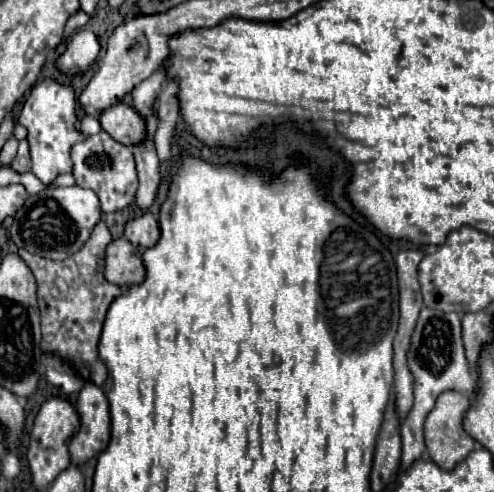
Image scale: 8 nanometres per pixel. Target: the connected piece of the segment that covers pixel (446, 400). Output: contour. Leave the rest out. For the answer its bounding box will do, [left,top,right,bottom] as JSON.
[425,391,475,471]

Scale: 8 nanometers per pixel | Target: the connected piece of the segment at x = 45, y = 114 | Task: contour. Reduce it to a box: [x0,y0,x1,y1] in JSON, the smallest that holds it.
[19,79,87,185]

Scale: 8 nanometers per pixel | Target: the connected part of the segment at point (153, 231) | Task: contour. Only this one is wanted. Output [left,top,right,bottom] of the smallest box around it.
[125,213,161,249]

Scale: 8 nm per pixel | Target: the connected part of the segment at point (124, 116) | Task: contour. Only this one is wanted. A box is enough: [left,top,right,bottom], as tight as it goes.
[99,103,147,147]

